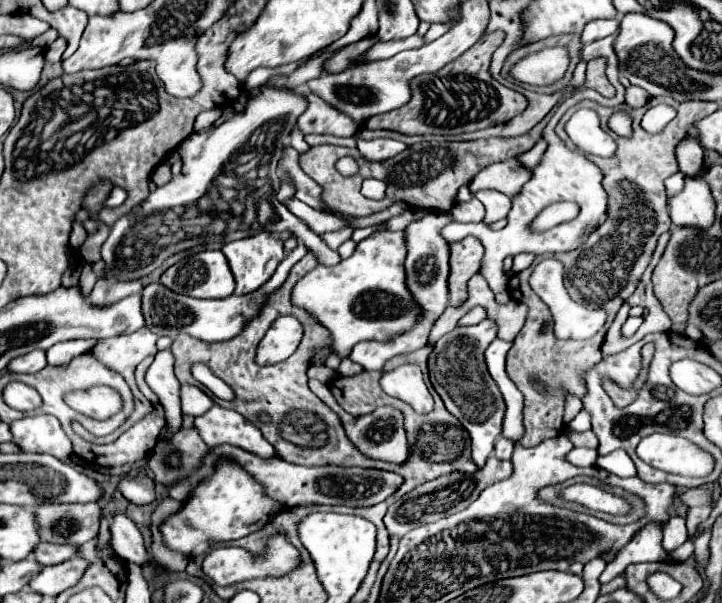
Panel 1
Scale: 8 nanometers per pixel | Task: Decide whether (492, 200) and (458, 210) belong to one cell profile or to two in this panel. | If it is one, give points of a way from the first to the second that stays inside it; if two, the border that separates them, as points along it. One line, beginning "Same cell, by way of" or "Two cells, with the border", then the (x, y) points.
Two cells, with the border (474, 196), (485, 207), (483, 223), (488, 226)

